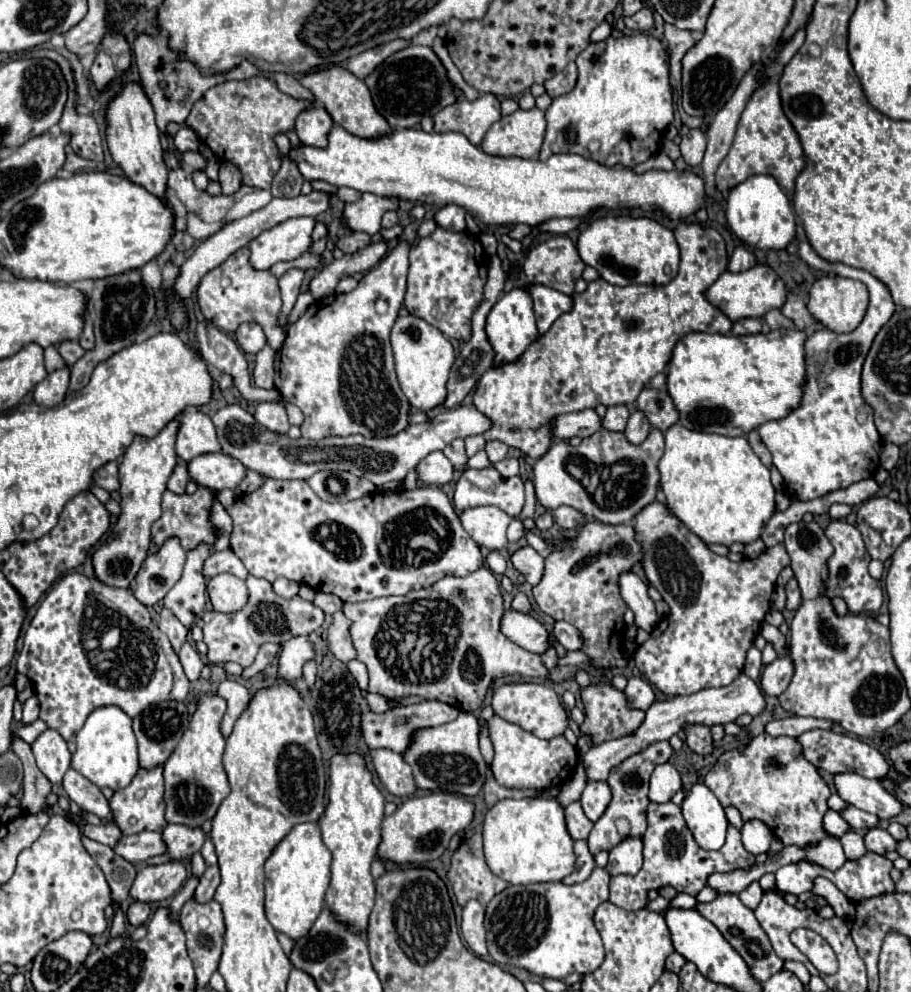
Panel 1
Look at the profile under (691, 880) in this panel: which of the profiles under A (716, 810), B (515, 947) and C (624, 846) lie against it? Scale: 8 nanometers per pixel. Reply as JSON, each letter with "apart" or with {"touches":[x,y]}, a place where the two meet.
{"A":{"touches":[694,836]},"B":{"touches":[608,889]},"C":{"touches":[641,865]}}

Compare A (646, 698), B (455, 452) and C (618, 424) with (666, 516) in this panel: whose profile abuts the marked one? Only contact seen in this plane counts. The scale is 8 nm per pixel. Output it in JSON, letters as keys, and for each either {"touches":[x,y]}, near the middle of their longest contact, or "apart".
{"A":{"touches":[648,681]},"B":"apart","C":"apart"}

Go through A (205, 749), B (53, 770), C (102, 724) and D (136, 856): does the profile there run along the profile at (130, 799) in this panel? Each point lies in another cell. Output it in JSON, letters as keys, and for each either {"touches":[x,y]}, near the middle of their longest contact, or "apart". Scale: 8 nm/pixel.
{"A":{"touches":[163,795]},"B":"apart","C":{"touches":[130,782]},"D":{"touches":[143,831]}}

